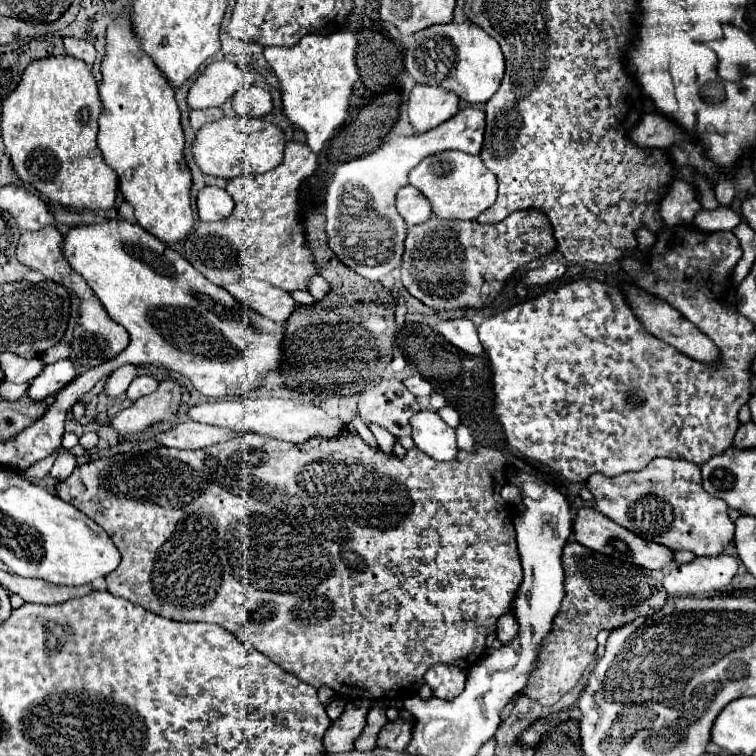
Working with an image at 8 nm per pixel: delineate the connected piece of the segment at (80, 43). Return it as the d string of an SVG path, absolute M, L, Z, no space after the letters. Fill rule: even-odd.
M64 38L64 46L66 46L66 52L74 58L80 58L84 60L86 64L92 64L94 58L96 58L96 50L90 42L86 40L78 40L78 38Z

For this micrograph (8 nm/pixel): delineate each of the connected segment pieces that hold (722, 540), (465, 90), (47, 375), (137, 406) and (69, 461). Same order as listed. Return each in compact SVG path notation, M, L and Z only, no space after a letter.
M654 458L638 472L624 472L618 476L592 474L586 486L594 494L596 508L602 514L630 532L670 550L716 556L722 554L734 538L734 524L726 514L728 504L702 488L700 466L694 462L682 458Z
M470 22L434 24L414 34L416 44L406 50L406 70L420 84L442 86L458 98L482 104L492 98L504 76L504 56L494 38Z
M66 358L56 364L44 366L44 370L30 382L30 388L26 392L32 400L46 400L48 396L56 394L60 388L64 388L72 378L76 376L76 370L72 362Z
M164 380L156 394L138 398L134 404L114 414L108 424L118 436L140 434L158 422L170 422L180 408L180 396L180 386L172 380Z
M60 448L60 454L58 454L58 458L56 458L56 462L54 462L52 470L50 470L50 476L62 482L72 474L74 468L76 468L76 456L72 456L72 454L68 454L68 452L64 452Z

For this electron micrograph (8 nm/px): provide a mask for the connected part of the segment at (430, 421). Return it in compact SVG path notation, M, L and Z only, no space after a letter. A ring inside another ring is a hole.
M422 410L410 418L416 448L434 460L454 460L458 454L456 430L450 428L434 410Z

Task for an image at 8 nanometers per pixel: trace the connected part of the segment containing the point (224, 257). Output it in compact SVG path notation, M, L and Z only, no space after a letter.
M290 140L286 142L282 164L274 170L264 174L244 174L228 180L226 192L234 198L234 212L218 222L200 222L198 228L190 232L190 244L188 238L184 242L184 258L188 258L188 262L216 286L228 286L244 276L252 276L272 282L284 290L308 290L310 278L318 276L318 266L312 250L306 246L304 220L300 216L300 184L310 178L314 170L316 154L310 150L310 146L306 142Z

